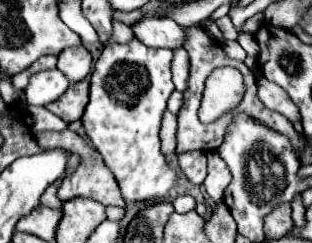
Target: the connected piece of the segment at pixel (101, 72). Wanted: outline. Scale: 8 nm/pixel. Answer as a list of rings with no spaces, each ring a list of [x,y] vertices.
[[[138,38],[126,44],[106,42],[90,76],[90,102],[82,124],[92,146],[116,176],[126,200],[170,200],[178,182],[176,172],[160,152],[160,120],[174,92],[170,80],[172,50],[150,48]]]

